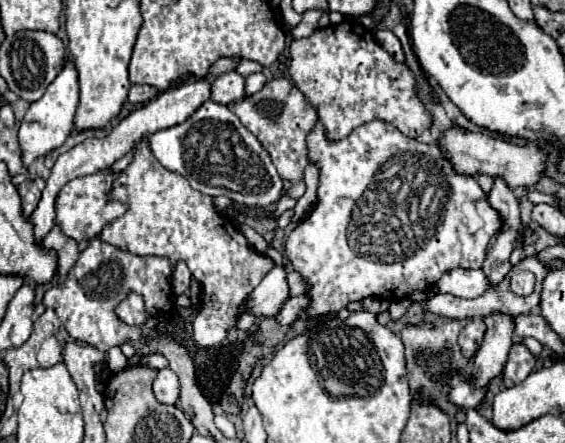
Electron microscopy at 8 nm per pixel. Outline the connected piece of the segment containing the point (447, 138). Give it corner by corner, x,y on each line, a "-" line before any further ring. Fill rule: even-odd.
451,128
439,138
439,146
443,148
443,154
447,160
455,164
457,172
463,174
489,174
489,176
503,176
503,180
515,188
515,186
533,186
545,168
545,154
537,146
517,146
513,142
491,138
483,132
465,132
461,128

